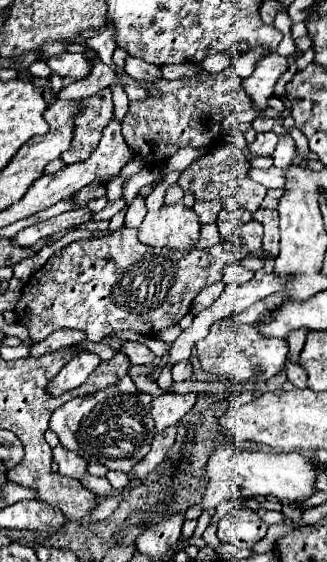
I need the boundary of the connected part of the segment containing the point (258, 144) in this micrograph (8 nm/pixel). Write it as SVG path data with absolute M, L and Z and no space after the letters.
M273 131L257 133L257 137L253 141L253 153L255 155L273 155L275 145L277 145L277 135Z

